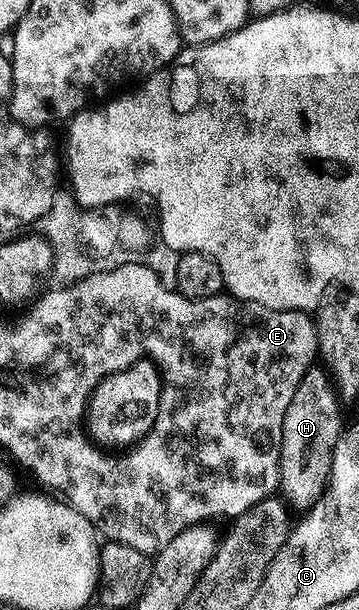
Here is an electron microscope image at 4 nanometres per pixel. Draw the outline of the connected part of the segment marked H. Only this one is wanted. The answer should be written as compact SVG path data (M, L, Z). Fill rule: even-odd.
M309 368L295 390L295 398L291 398L291 406L287 406L287 414L283 414L279 492L290 509L308 510L325 492L333 455L343 436L341 407L339 393L326 369Z

